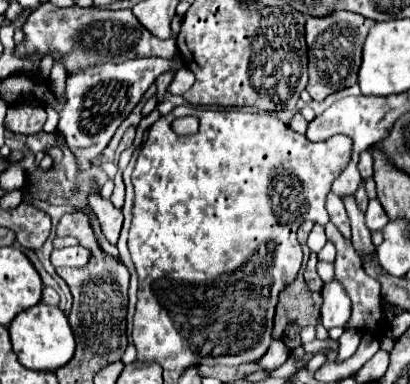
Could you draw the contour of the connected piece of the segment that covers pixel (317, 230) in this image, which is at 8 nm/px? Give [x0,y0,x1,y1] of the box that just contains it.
[307,225,327,253]

